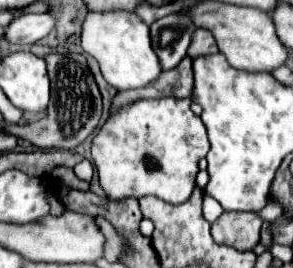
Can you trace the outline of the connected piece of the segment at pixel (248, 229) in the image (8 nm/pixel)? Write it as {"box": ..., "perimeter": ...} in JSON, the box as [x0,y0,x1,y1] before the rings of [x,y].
{"box":[212,212,262,250],"perimeter":[[[224,212],[212,224],[212,236],[218,244],[236,250],[252,250],[260,242],[262,218],[256,212]]]}

